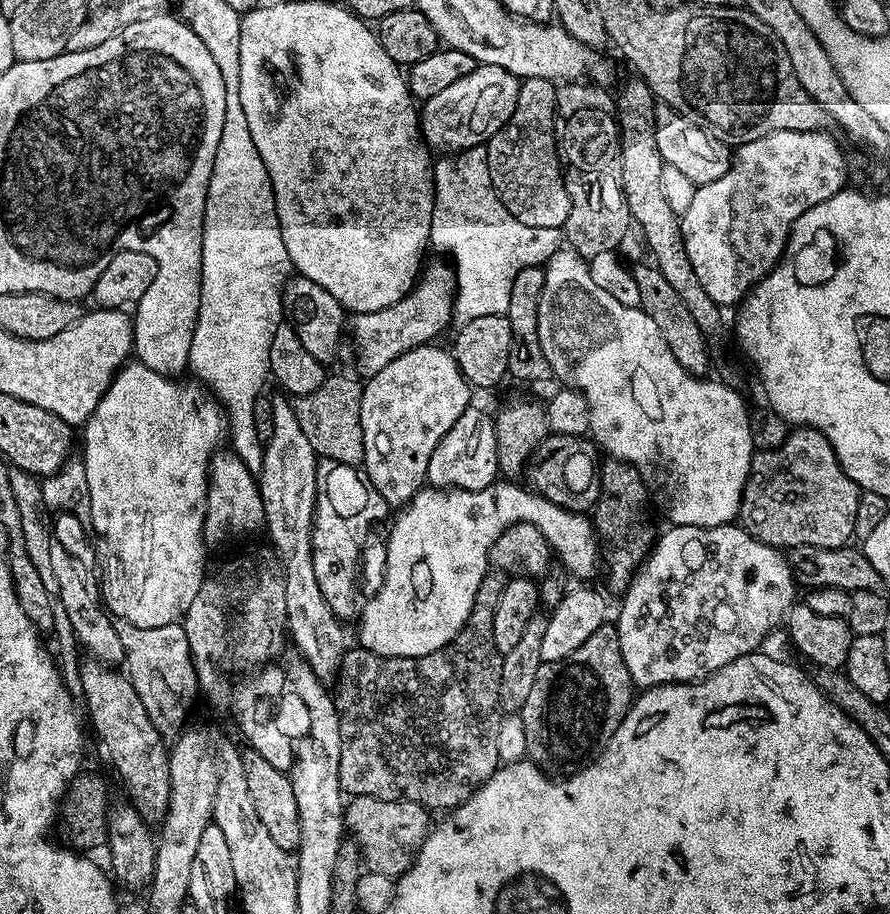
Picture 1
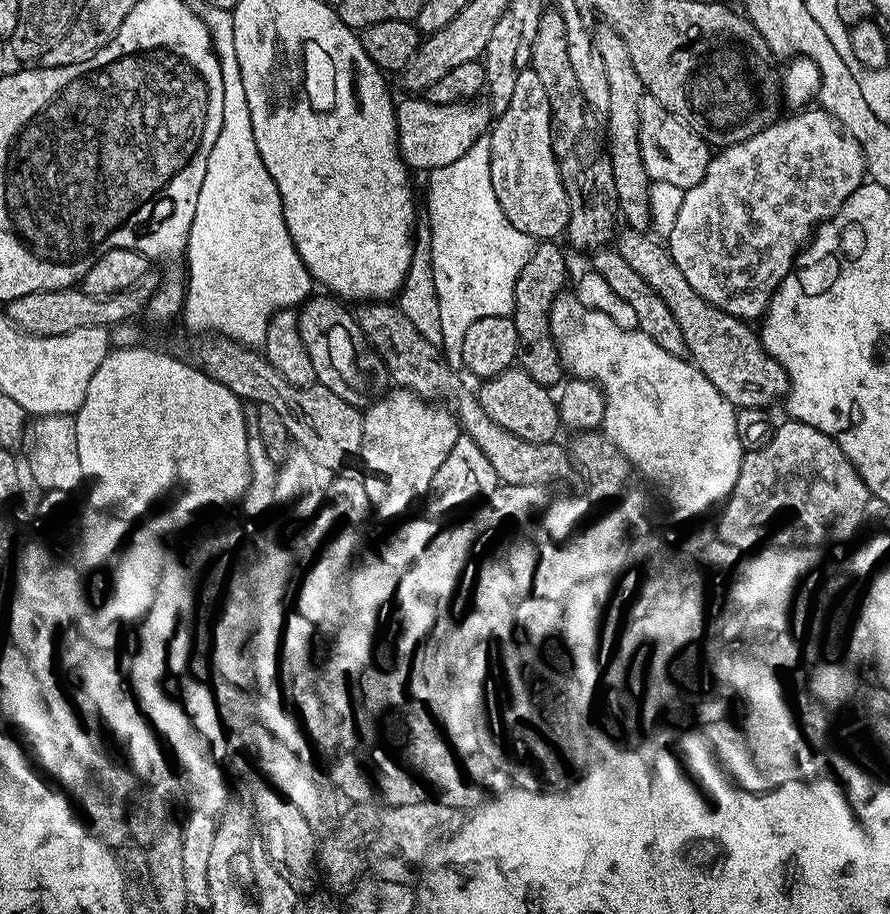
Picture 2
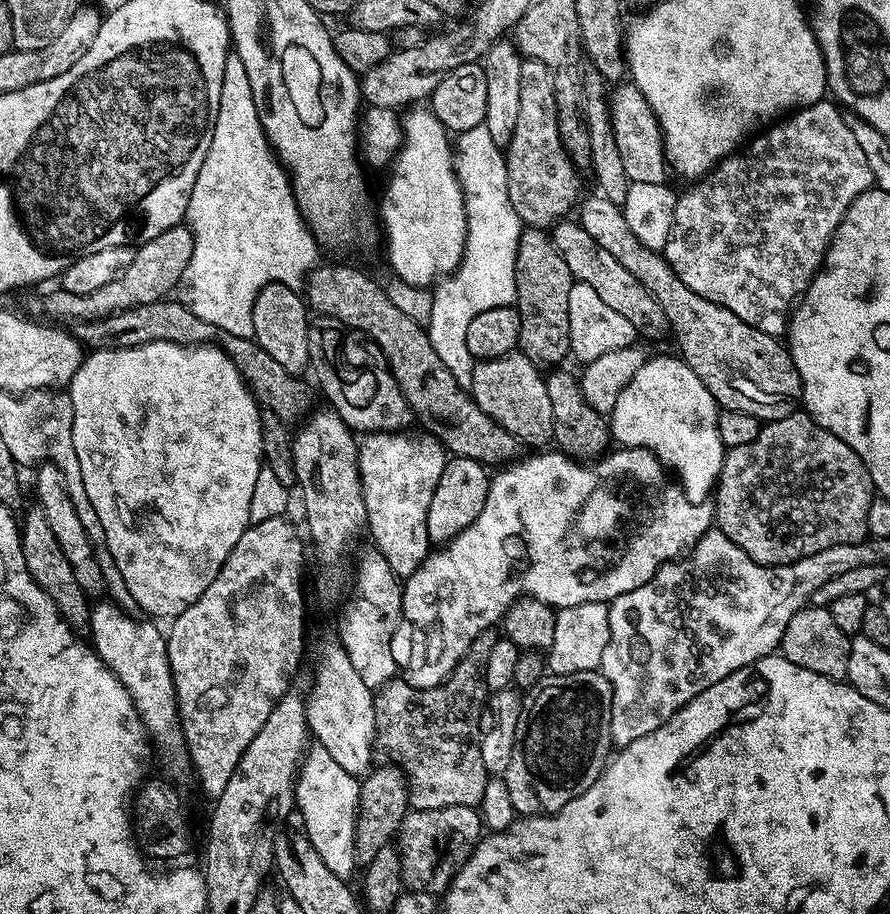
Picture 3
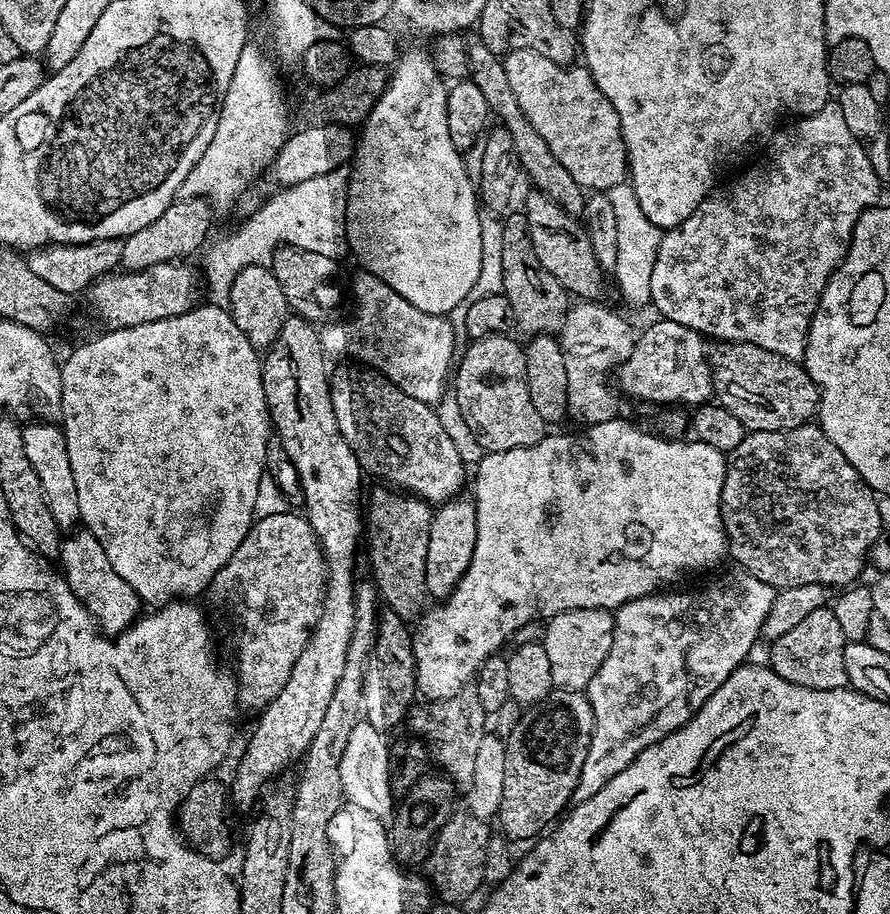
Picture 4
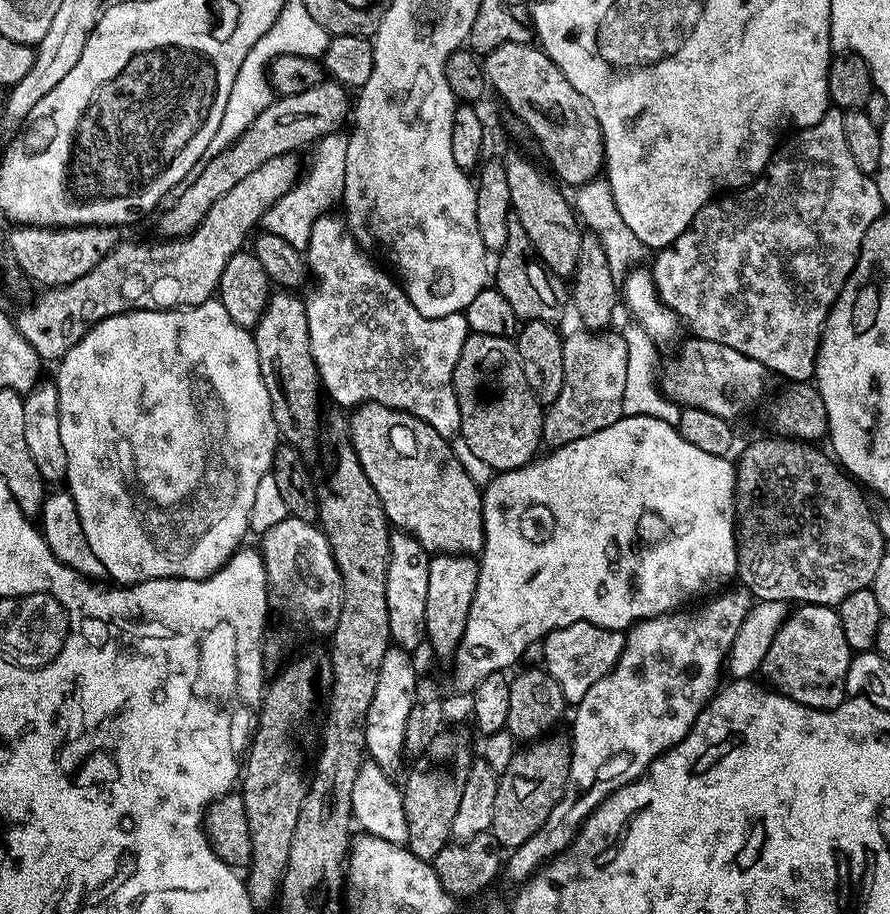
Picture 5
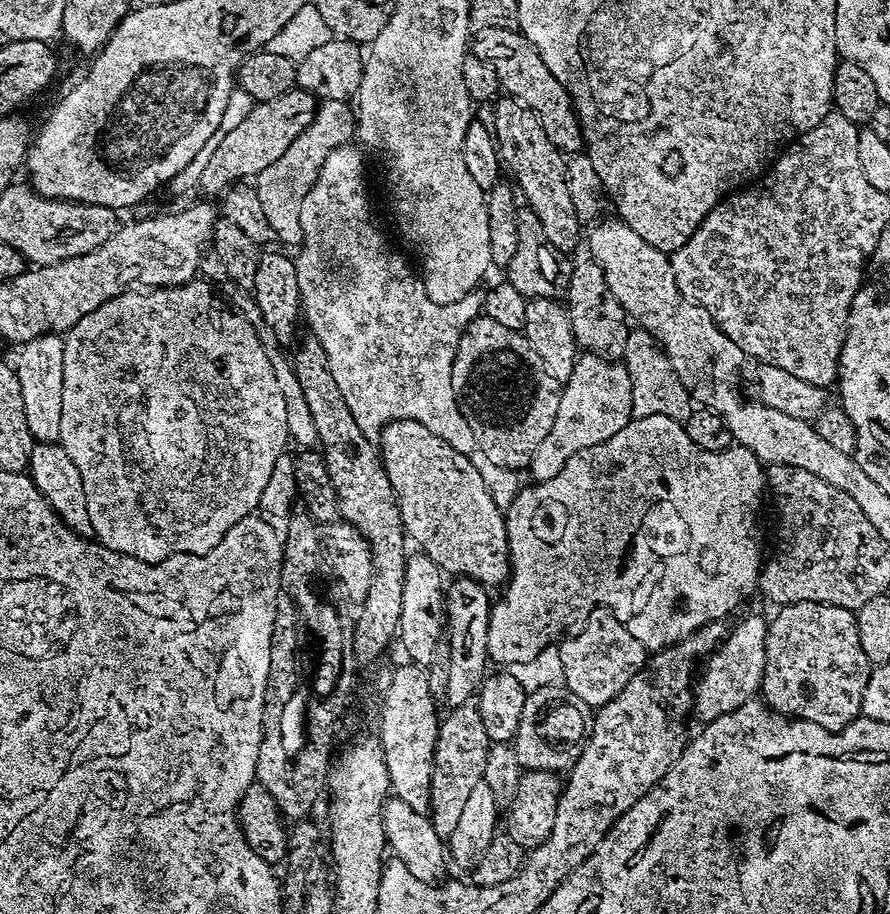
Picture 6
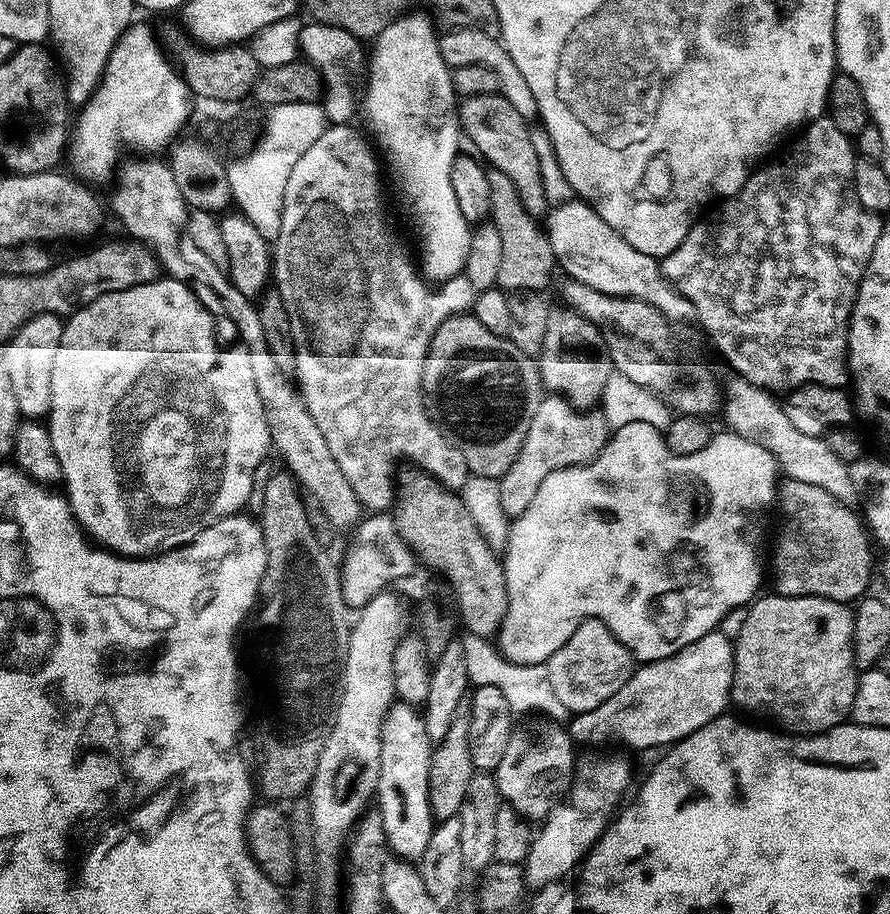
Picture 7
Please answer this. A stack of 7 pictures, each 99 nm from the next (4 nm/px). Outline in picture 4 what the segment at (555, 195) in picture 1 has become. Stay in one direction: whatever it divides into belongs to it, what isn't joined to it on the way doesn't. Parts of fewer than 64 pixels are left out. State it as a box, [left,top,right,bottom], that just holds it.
[503,50,626,177]

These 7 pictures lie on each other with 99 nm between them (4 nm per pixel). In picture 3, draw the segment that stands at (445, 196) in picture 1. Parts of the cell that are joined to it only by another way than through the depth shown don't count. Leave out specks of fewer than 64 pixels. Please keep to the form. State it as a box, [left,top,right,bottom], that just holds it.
[426,123,524,390]

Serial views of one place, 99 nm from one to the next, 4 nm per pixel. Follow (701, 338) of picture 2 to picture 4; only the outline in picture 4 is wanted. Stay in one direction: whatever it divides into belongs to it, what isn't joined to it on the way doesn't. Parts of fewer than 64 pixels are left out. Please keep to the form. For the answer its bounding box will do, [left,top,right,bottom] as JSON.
[468,43,820,432]

